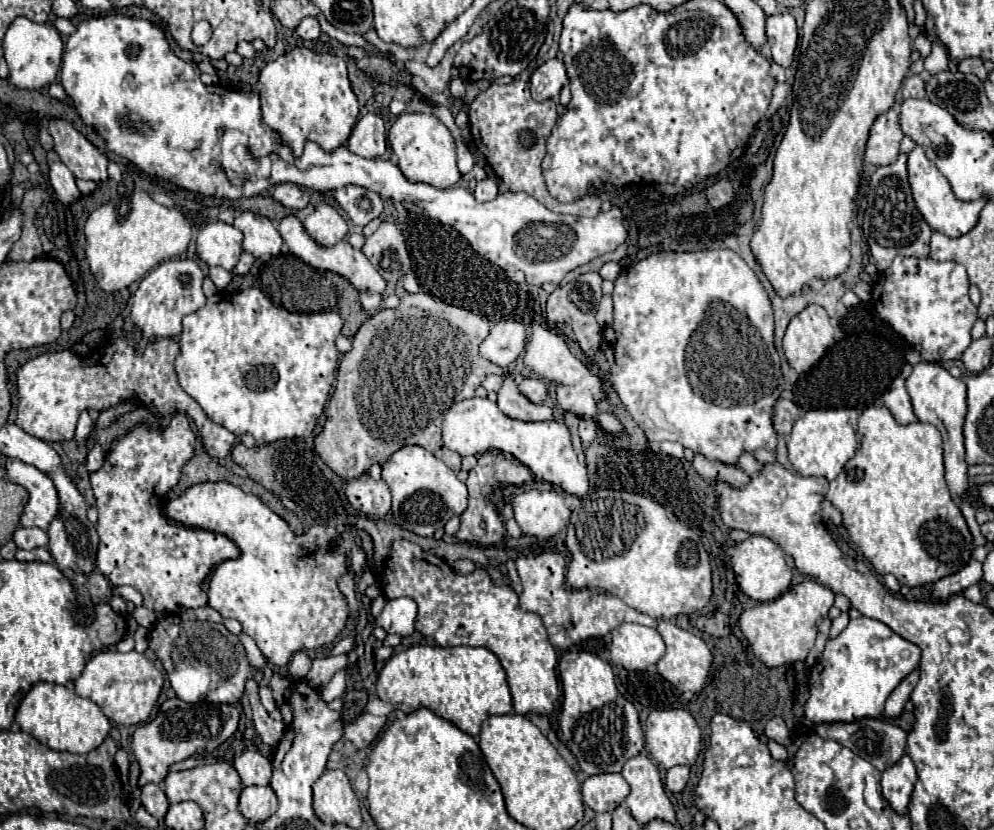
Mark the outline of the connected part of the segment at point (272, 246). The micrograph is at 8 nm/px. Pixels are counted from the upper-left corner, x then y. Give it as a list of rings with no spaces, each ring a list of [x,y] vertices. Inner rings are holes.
[[[243,211],[235,217],[233,225],[243,231],[243,235],[245,235],[243,249],[247,253],[251,253],[253,257],[279,255],[283,239],[271,219],[251,213],[251,211]]]

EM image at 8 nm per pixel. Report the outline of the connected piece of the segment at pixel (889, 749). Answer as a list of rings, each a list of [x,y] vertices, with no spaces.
[[[859,719],[851,723],[825,723],[817,727],[817,735],[823,739],[835,739],[837,743],[849,747],[855,755],[869,761],[879,771],[885,771],[887,767],[899,763],[899,759],[907,751],[907,733],[901,727],[895,727],[883,719]]]

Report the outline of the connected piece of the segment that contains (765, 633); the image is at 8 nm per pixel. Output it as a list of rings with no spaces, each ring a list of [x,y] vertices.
[[[807,577],[803,583],[795,585],[779,599],[745,609],[739,617],[739,629],[749,643],[749,649],[769,669],[781,667],[785,663],[805,661],[809,649],[815,643],[817,625],[827,617],[827,611],[831,609],[833,599],[835,595],[829,587]]]

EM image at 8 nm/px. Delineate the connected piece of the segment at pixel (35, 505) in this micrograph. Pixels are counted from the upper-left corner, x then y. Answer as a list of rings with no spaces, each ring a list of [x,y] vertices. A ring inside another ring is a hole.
[[[5,459],[5,469],[7,477],[13,483],[19,483],[29,491],[29,501],[21,515],[21,525],[47,529],[61,507],[53,481],[45,473],[31,465],[25,465],[23,461]]]

